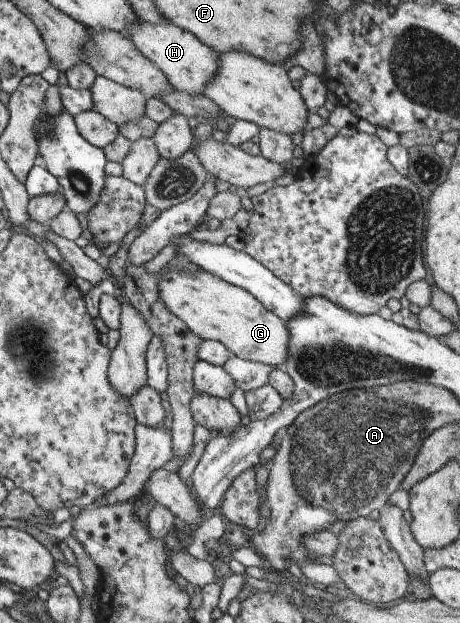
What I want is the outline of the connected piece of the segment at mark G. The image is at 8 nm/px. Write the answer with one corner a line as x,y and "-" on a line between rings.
177,268
167,270
157,280
157,295
164,306
178,320
181,320
185,327
194,333
201,340
215,340
222,343
227,351
244,360
261,362
273,367
281,368
284,365
287,355
288,333
284,321
277,317
272,311
265,309
250,293
240,287
231,285
217,276
205,270
197,268

